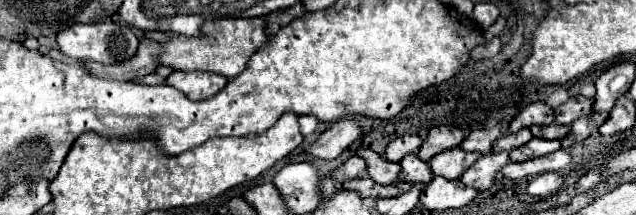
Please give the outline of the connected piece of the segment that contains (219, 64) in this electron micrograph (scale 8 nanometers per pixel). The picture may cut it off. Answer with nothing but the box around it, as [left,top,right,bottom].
[160,18,268,78]

